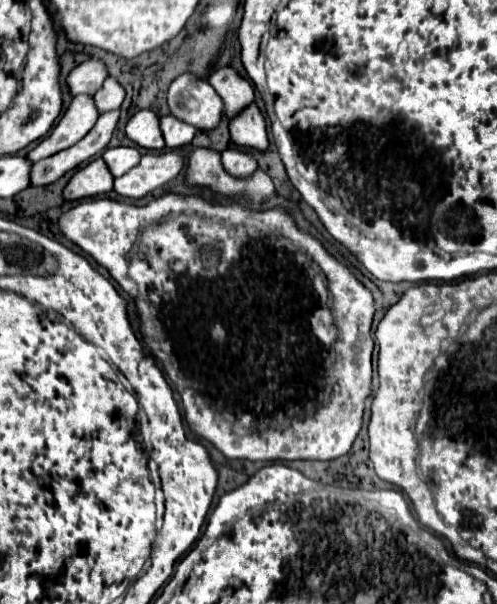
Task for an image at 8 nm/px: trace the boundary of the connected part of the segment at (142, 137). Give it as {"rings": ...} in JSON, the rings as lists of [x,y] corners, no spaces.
{"rings":[[[139,110],[135,116],[131,116],[125,126],[125,134],[131,142],[147,150],[161,150],[165,146],[159,130],[159,118],[151,110]]]}

